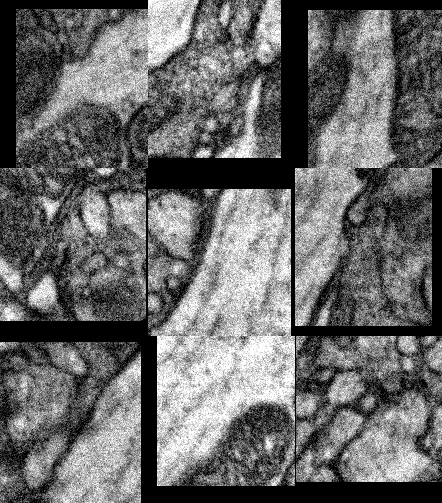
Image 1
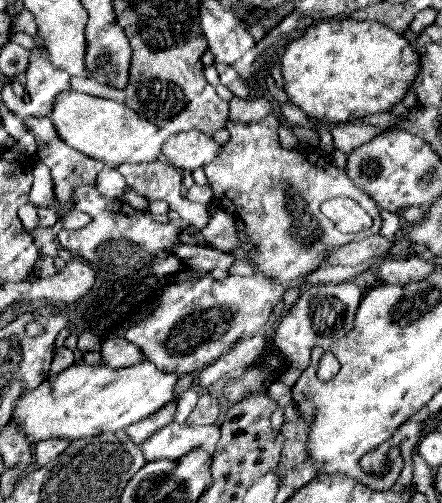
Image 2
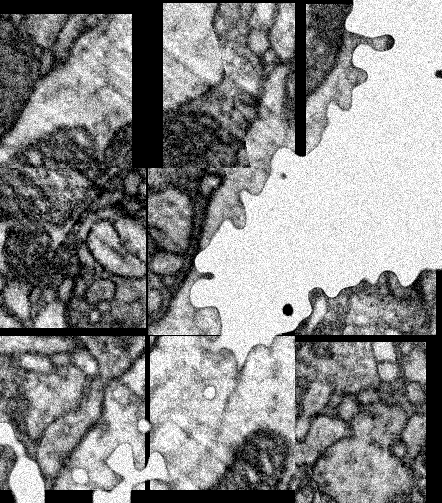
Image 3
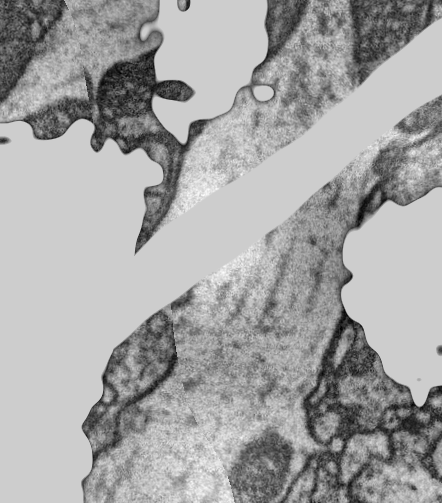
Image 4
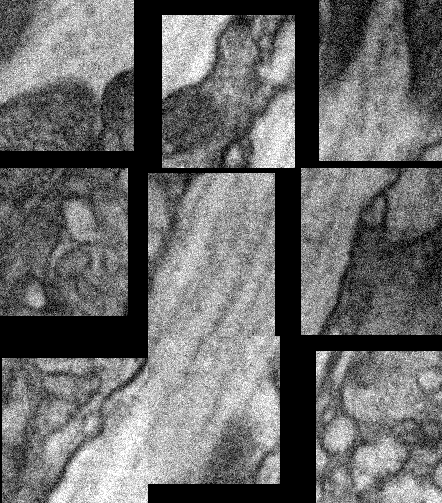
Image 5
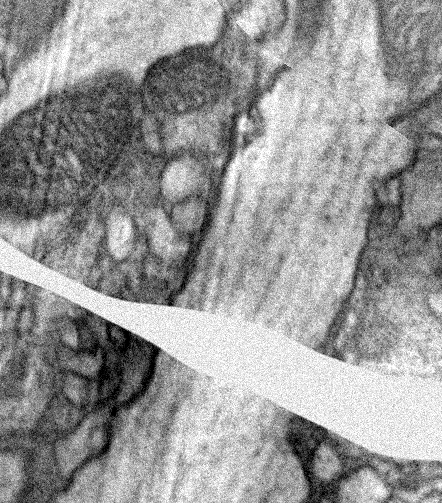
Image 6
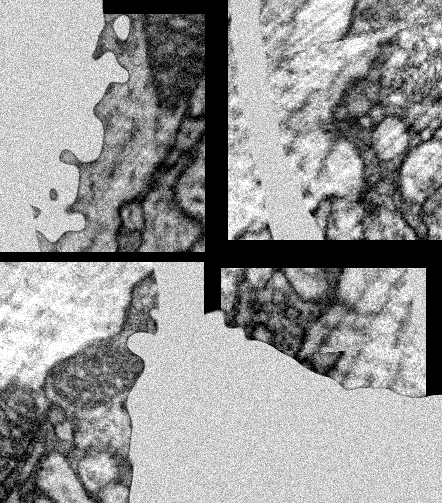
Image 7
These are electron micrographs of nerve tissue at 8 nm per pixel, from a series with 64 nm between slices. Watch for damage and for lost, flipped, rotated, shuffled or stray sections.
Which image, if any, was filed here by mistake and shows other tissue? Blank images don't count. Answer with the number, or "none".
2

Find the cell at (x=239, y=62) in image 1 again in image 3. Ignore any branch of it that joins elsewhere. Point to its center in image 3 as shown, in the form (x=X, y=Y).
(x=258, y=41)

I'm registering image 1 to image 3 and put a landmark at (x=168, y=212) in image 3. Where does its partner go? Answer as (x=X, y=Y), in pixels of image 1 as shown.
(x=170, y=215)

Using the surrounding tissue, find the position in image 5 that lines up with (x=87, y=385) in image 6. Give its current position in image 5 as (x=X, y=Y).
(x=78, y=381)

